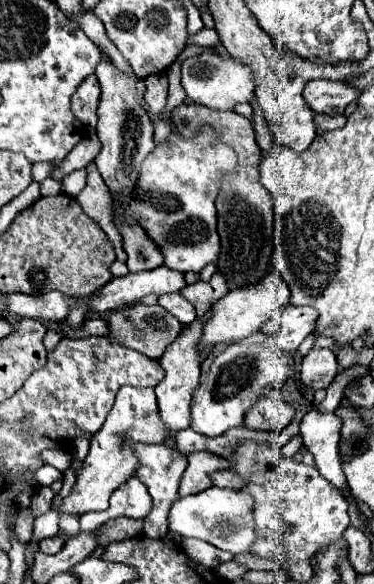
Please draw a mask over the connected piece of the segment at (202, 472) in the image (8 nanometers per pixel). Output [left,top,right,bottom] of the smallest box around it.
[179,452,233,494]

